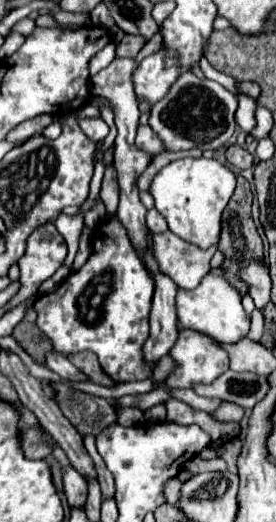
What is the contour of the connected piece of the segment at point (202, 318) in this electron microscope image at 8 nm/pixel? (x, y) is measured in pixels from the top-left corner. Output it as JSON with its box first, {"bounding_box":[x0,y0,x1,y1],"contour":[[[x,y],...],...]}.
{"bounding_box":[176,273,250,343],"contour":[[[206,273],[202,283],[192,291],[178,289],[176,311],[178,311],[180,327],[202,331],[224,343],[236,343],[238,339],[244,339],[250,329],[250,319],[242,309],[240,293],[224,277],[218,277],[214,273]]]}

